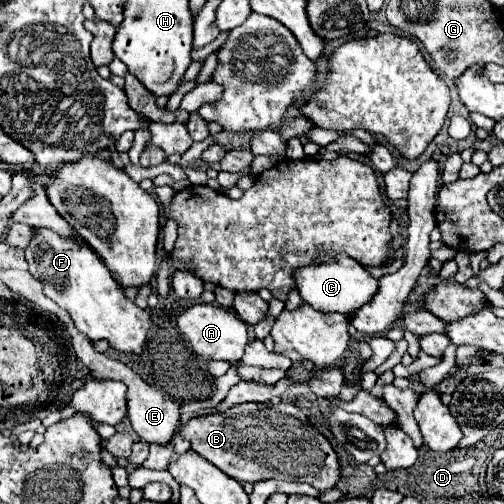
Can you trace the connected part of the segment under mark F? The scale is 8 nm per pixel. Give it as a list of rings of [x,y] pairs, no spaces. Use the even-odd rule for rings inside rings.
[[[39,228],[37,236],[27,246],[29,272],[43,284],[43,294],[51,298],[59,308],[67,310],[75,328],[83,332],[89,340],[107,340],[111,348],[119,352],[141,354],[147,332],[151,328],[151,318],[147,310],[135,306],[129,300],[107,266],[95,256],[87,246],[79,246],[73,240],[65,240],[59,234]]]

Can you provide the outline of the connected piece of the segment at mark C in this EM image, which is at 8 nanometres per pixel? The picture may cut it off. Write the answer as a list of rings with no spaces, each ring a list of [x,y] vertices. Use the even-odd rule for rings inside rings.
[[[335,256],[333,262],[307,264],[303,268],[297,268],[293,278],[303,302],[321,312],[347,314],[351,310],[357,310],[363,304],[367,304],[367,300],[371,300],[379,288],[377,280],[367,270],[363,270],[363,266],[357,260],[351,260],[347,256]]]

